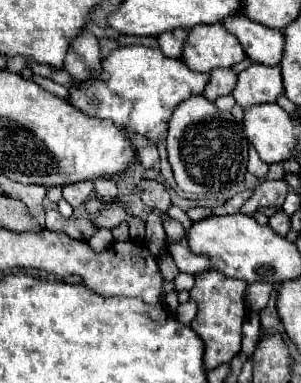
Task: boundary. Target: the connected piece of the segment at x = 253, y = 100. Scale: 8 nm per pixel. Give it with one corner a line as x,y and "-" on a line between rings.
252,64
244,72
240,72
238,86
232,92
236,104
242,106
244,110
266,102
276,102
278,96
282,94
284,86
280,66
262,66
262,64

